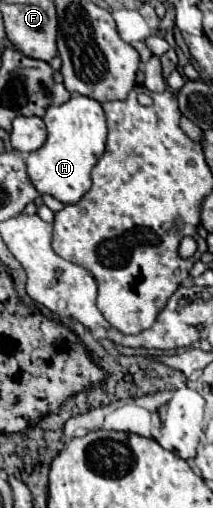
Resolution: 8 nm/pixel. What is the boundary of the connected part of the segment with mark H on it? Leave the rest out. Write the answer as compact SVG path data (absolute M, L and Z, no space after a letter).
M72 96L62 106L50 106L46 116L48 138L42 148L26 158L32 186L40 194L50 194L62 204L76 204L92 186L90 170L102 158L106 146L106 116L102 106L88 96Z

